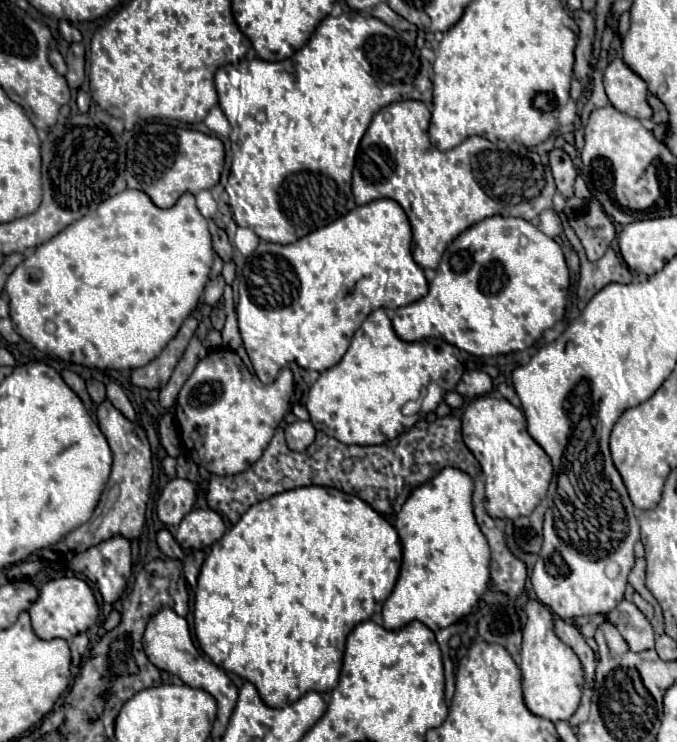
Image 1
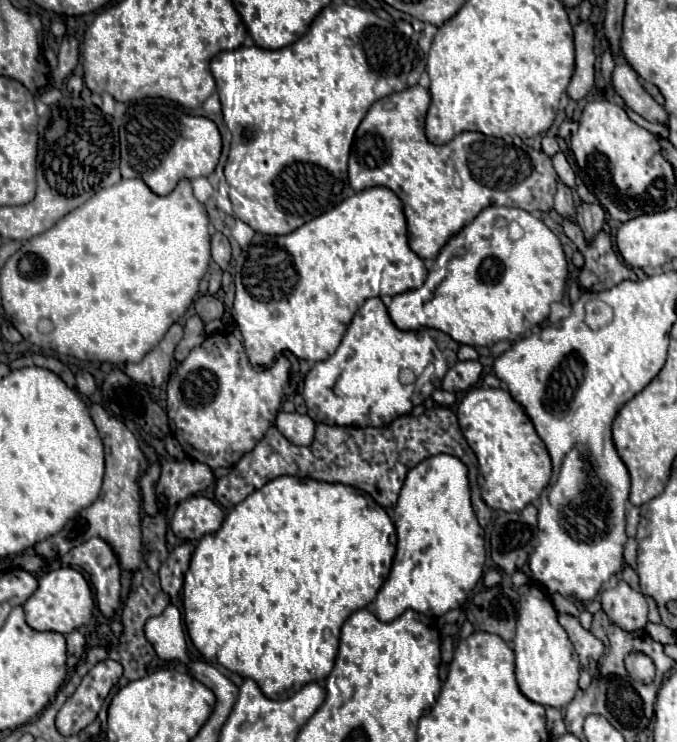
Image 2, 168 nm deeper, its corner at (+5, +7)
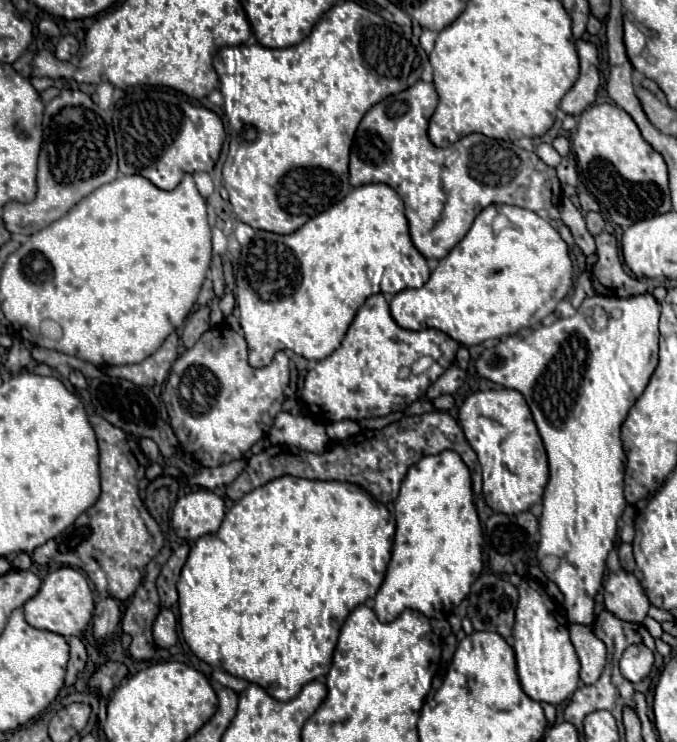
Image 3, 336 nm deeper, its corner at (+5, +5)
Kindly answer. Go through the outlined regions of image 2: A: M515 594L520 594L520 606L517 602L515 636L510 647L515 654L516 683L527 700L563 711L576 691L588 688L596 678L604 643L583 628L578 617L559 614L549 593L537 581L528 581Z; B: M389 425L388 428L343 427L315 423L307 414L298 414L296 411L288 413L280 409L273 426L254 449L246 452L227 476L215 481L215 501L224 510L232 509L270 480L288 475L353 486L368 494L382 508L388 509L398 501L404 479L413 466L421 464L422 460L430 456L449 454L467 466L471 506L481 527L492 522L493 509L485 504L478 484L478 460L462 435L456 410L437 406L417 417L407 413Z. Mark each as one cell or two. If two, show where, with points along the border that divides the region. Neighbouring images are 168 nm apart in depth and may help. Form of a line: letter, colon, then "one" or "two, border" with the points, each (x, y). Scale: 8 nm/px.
A: two, border (559, 614), (557, 621), (569, 637), (579, 662), (580, 689)
B: two, border (317, 423), (314, 427), (312, 443), (306, 445), (298, 445), (289, 441), (273, 425)

